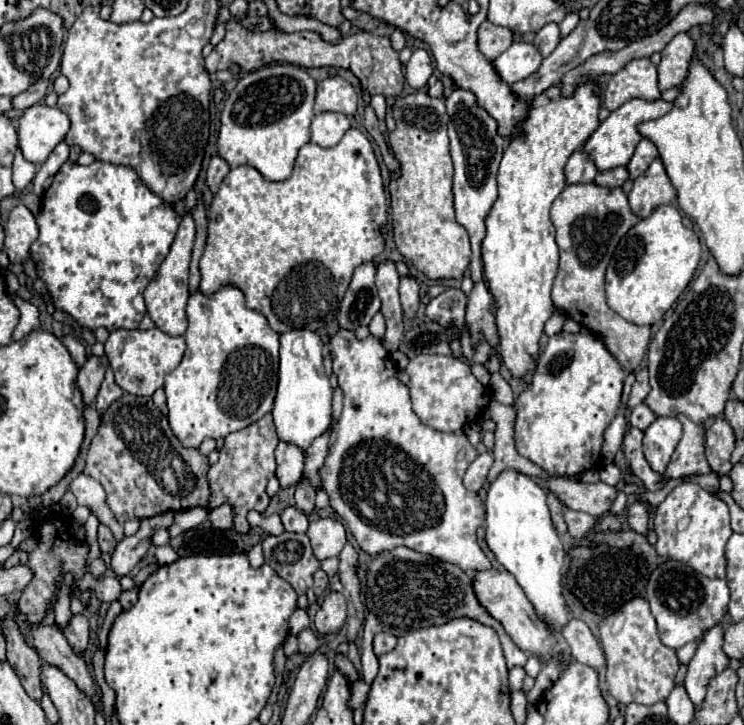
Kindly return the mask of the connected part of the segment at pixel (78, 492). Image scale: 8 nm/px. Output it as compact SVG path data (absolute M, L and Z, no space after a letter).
M80 474L74 482L72 482L72 492L78 500L80 506L86 506L92 510L92 514L106 526L110 526L110 530L114 532L114 538L116 540L122 540L124 538L124 530L122 526L116 522L114 514L110 512L108 504L106 504L106 492L104 488L90 476L86 474Z

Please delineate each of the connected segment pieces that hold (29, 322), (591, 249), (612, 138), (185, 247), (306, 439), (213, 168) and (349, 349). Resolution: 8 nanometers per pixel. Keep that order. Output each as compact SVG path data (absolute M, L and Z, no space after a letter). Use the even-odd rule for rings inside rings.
M12 296L12 300L20 308L20 314L22 314L20 322L18 322L18 326L16 326L14 334L12 334L12 340L20 340L20 338L28 336L32 330L40 328L40 312L38 312L38 308L34 304L22 300L20 296Z
M570 184L554 200L550 220L556 228L556 244L560 248L560 266L552 284L552 302L566 318L594 332L608 352L626 372L634 372L650 344L652 328L636 326L606 304L604 274L618 240L638 222L628 206L622 188L602 188L598 184Z
M630 100L624 106L620 106L618 110L614 110L604 122L600 122L600 126L590 134L590 138L586 140L586 144L582 146L582 152L586 152L590 156L590 160L594 162L594 166L600 172L606 170L614 170L618 166L626 166L634 154L636 144L642 140L642 136L638 134L638 124L646 122L646 120L656 120L660 116L664 116L666 112L670 112L672 104L664 102L664 100L654 100L654 102L646 102L646 100Z
M184 216L180 222L180 228L176 232L176 238L170 246L170 254L166 256L166 260L162 262L162 266L158 268L156 276L152 278L152 282L146 286L144 290L144 300L146 300L146 308L150 318L154 320L154 324L170 334L170 336L180 336L186 332L188 328L188 320L186 320L186 302L188 302L188 266L190 266L190 256L192 256L192 246L194 246L194 220L192 216Z
M290 330L280 336L278 392L272 408L280 440L308 450L314 438L322 436L332 424L332 386L322 366L322 340L310 330ZM300 344L300 348L294 348Z
M216 154L216 156L212 156L210 166L208 166L208 186L210 186L210 190L212 190L212 192L216 192L216 190L218 190L220 182L224 180L224 176L226 176L228 172L230 172L230 168L228 168L226 160L224 160L224 158L220 158L218 154Z
M340 328L330 340L334 356L334 374L344 392L344 410L330 432L330 450L322 466L322 488L330 496L330 506L340 514L350 528L358 546L376 556L396 546L408 546L416 552L456 564L464 572L490 570L492 562L486 558L476 540L476 530L484 522L484 504L478 492L470 492L462 484L468 464L478 456L478 450L464 434L446 434L432 430L420 422L412 410L408 386L398 380L396 366L376 336L358 340L354 332Z

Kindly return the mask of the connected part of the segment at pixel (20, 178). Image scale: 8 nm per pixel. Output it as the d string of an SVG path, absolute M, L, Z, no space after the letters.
M18 150L14 156L14 164L12 164L12 172L14 172L14 186L18 190L26 190L30 186L30 182L34 180L36 174L36 166L32 162L28 162L22 152Z

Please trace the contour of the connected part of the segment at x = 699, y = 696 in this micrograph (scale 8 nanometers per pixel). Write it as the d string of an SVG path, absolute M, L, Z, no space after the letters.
M722 622L714 624L702 634L702 642L698 644L692 660L688 662L688 672L686 672L686 692L690 700L700 708L706 696L706 684L708 680L728 668L728 658L722 652L722 640L724 638L724 626Z

